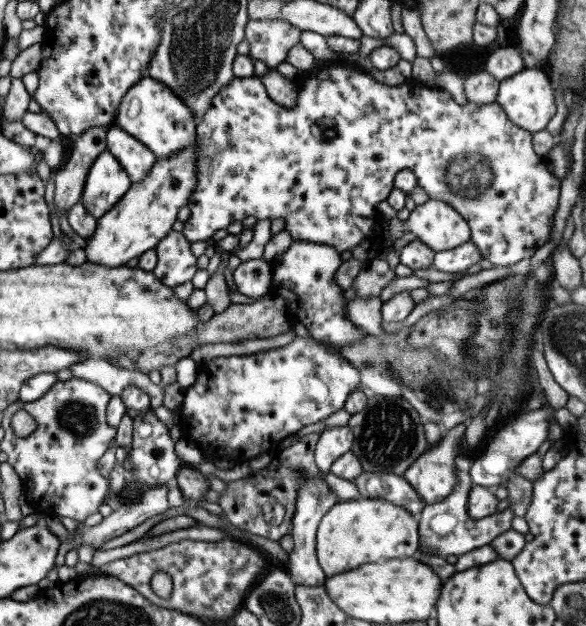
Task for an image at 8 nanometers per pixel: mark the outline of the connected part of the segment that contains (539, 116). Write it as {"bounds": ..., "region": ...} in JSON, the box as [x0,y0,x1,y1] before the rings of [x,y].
{"bounds":[495,68,555,133],"region":[[[524,68],[503,79],[498,83],[495,102],[501,106],[507,120],[531,133],[545,129],[545,125],[555,113],[555,101],[549,75],[541,68]]]}

